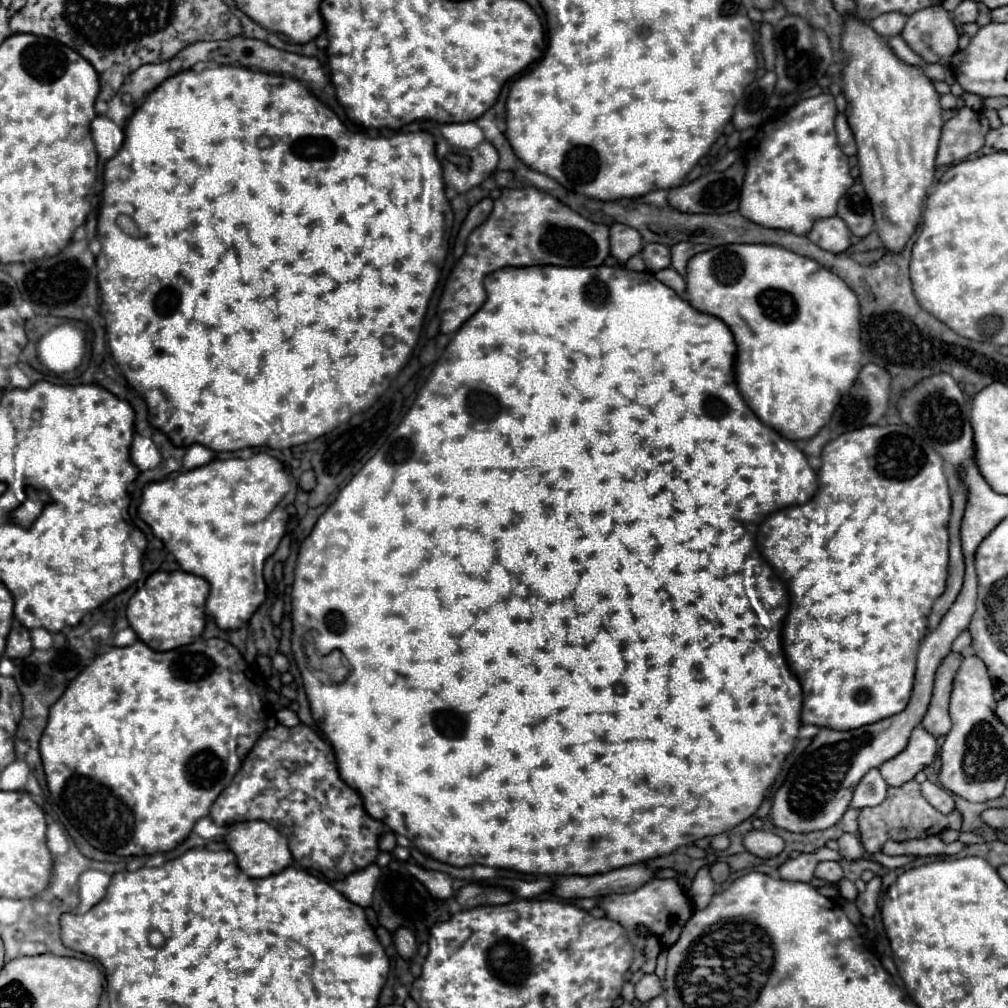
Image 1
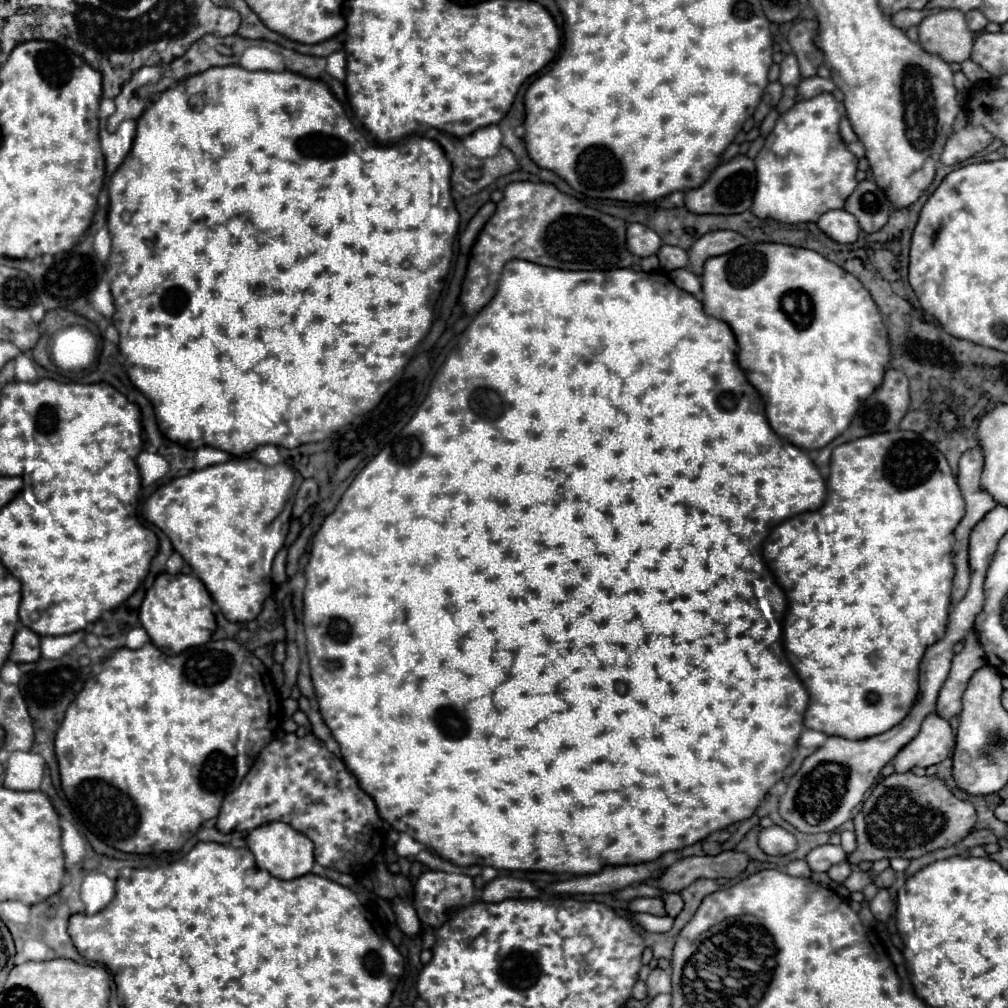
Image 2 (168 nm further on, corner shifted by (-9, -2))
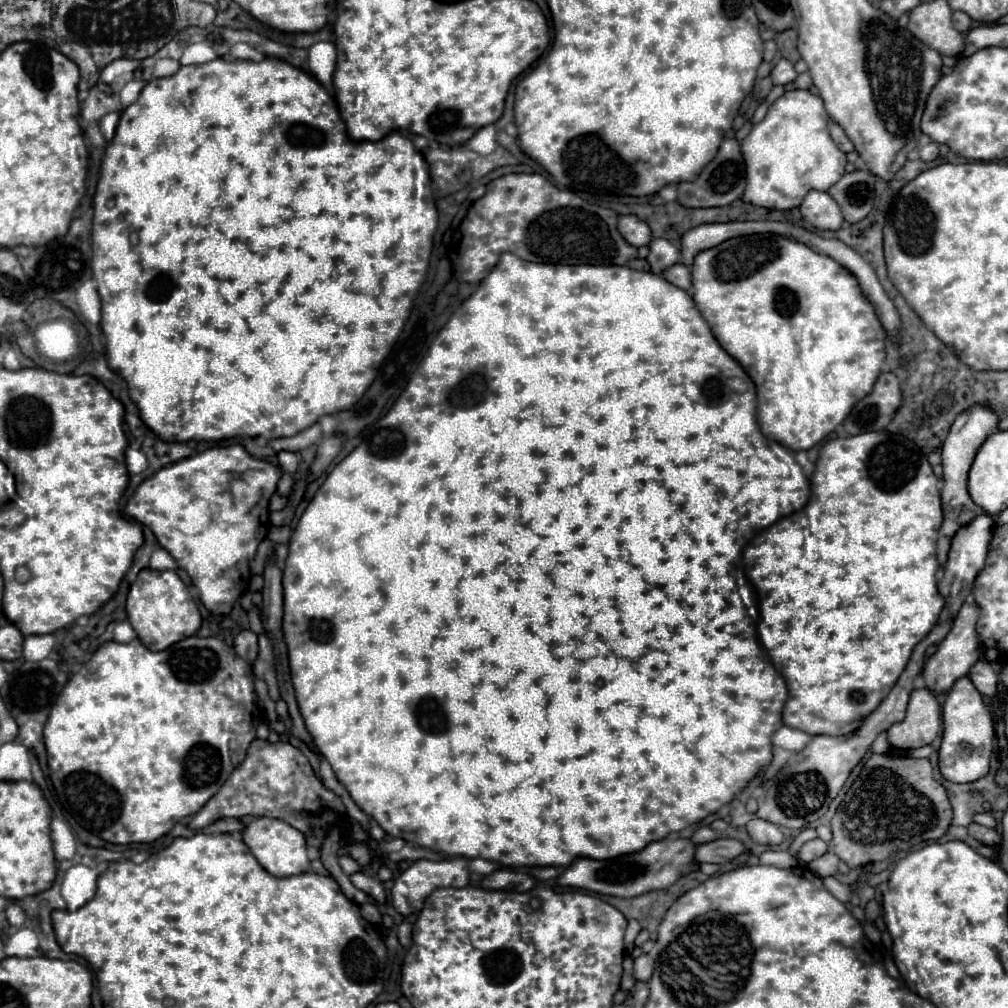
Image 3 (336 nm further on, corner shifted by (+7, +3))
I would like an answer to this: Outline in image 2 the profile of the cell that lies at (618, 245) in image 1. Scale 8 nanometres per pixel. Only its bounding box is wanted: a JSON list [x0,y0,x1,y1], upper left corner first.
[626,224,662,258]

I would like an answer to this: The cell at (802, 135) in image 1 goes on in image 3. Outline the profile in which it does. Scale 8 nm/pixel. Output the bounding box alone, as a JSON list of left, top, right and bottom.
[740,89,846,211]

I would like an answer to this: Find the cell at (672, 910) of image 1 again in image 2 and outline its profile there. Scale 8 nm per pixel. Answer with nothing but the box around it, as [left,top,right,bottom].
[630,898,664,916]

